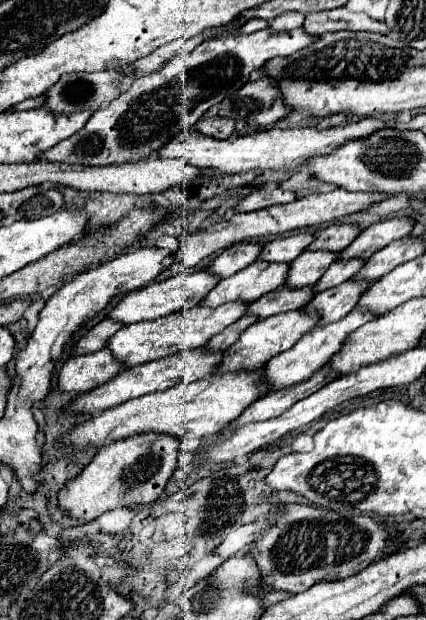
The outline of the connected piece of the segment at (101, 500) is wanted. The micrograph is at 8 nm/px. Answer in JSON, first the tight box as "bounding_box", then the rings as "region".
{"bounding_box":[60,432,180,522],"region":[[[146,432],[102,446],[82,474],[60,490],[60,506],[76,520],[90,522],[100,514],[120,506],[140,506],[158,500],[176,468],[180,444],[180,438],[170,434]]]}

